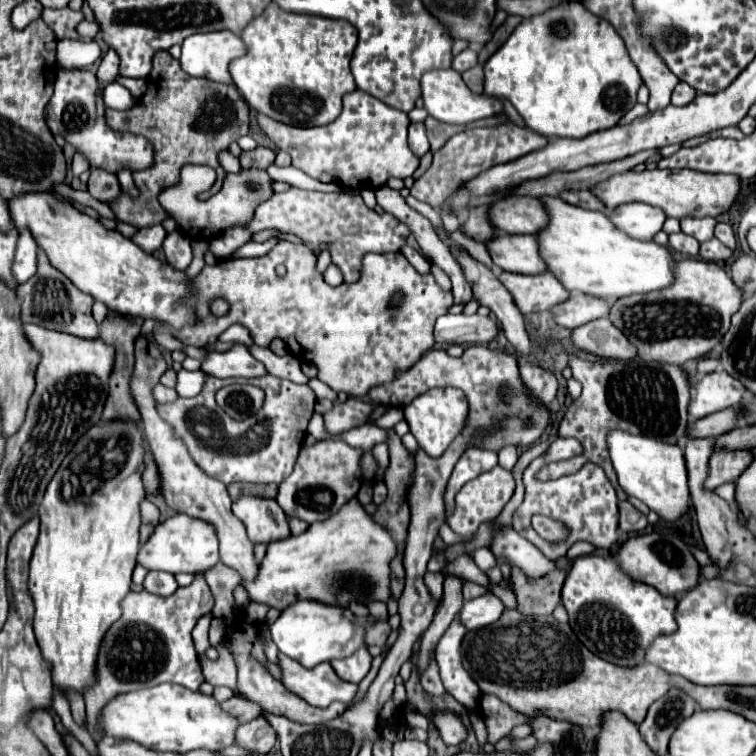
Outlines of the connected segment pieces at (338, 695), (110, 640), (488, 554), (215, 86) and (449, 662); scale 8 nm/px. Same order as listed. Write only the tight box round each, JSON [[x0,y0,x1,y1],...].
[[280,655,358,707],[86,573,214,741],[470,548,497,572],[106,51,250,229],[436,619,480,713]]

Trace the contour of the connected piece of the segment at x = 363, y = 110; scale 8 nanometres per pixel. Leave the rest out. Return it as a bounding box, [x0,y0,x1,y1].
[256,89,420,189]

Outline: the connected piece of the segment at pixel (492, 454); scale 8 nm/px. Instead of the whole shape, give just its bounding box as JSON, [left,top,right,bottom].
[444,447,498,513]

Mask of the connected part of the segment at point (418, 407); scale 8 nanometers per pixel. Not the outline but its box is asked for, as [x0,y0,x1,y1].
[404,389,468,457]

